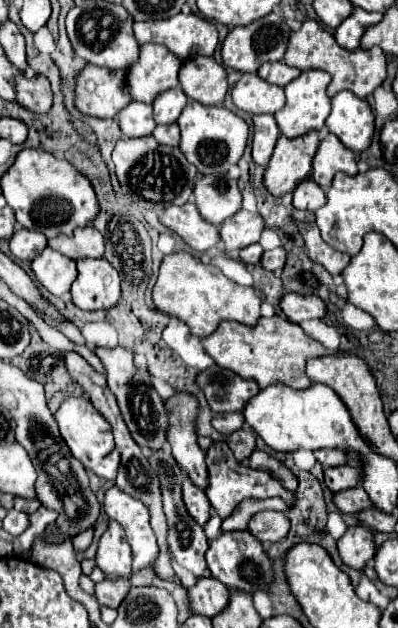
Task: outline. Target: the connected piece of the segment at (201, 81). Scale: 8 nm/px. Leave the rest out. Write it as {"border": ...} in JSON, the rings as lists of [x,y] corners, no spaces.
{"border":[[[194,57],[180,67],[180,85],[202,105],[222,105],[228,93],[226,69],[214,57]]]}

